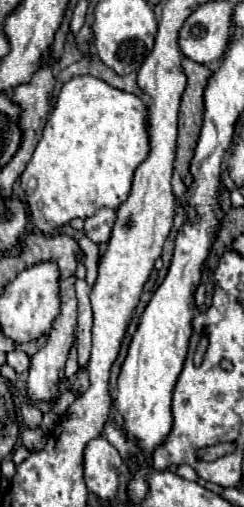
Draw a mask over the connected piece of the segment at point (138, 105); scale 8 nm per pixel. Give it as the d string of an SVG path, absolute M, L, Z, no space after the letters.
M92 75L72 77L64 83L44 127L42 139L20 177L20 189L24 193L32 225L42 233L54 233L74 217L86 219L100 207L116 209L130 193L134 169L148 155L146 139L146 105L136 95L114 89Z

